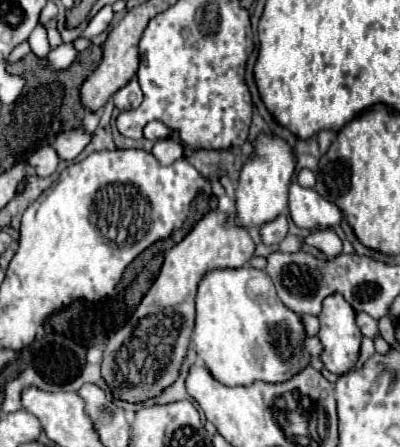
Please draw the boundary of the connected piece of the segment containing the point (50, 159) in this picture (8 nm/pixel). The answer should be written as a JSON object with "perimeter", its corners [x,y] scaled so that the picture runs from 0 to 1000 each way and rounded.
{"perimeter":[[[108,329],[108,333],[98,333],[98,338],[88,338],[78,347],[73,369],[88,378],[93,396],[108,396],[113,400],[113,396],[123,396],[143,378],[148,356],[143,356],[133,329]]]}

